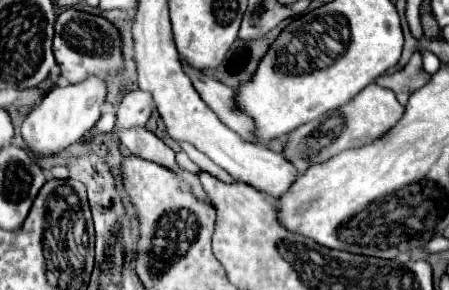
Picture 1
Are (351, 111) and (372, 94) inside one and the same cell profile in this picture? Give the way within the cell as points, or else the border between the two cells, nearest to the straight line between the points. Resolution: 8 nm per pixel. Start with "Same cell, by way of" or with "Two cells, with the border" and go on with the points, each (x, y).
Same cell, by way of (363, 104)

